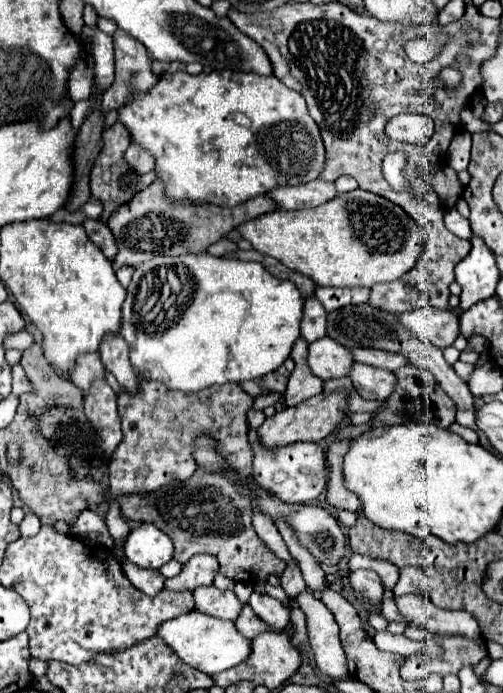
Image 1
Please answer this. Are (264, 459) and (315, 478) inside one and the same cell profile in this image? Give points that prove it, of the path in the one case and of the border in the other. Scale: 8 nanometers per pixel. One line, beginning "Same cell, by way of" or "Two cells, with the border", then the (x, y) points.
Same cell, by way of (294, 465), (312, 466)

